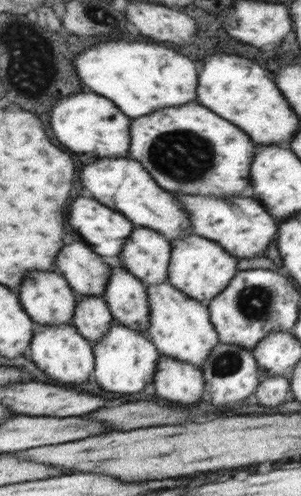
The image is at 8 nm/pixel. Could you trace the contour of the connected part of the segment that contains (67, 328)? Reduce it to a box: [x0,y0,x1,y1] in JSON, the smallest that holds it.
[28,323,95,385]

